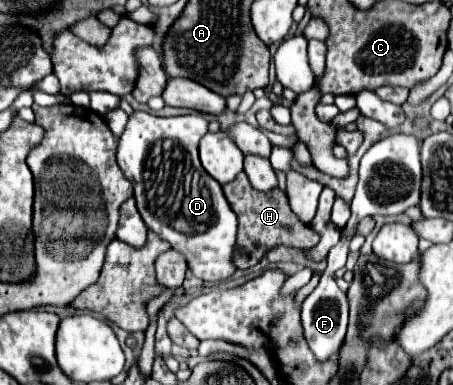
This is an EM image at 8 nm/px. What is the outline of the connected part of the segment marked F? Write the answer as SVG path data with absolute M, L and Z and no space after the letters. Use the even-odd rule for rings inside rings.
M332 275L332 279L322 279L320 277L318 287L302 303L302 329L304 329L304 337L308 341L308 347L314 353L316 361L324 363L332 355L336 355L336 351L340 349L340 345L344 341L346 325L348 325L348 299L346 299L346 293L336 285L334 275Z

